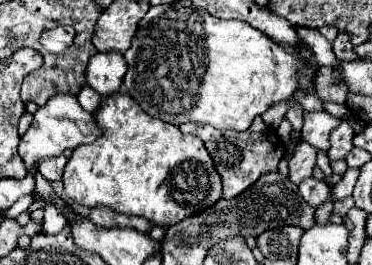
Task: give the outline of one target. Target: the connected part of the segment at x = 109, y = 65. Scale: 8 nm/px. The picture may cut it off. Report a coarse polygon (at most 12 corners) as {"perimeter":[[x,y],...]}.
{"perimeter":[[97,52],[87,82],[101,96],[119,90],[127,60],[121,52]]}

